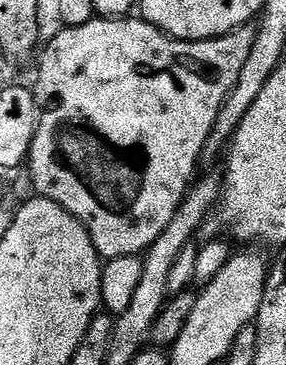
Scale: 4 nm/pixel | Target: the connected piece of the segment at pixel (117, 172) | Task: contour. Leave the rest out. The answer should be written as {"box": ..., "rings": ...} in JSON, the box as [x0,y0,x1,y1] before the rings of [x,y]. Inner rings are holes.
{"box":[26,17,256,261],"rings":[[[97,17],[86,25],[60,29],[48,44],[43,44],[38,55],[40,68],[36,71],[36,83],[34,82],[36,101],[41,105],[56,104],[41,114],[40,123],[36,126],[36,136],[26,160],[26,171],[32,174],[32,183],[36,186],[35,194],[39,198],[54,201],[62,209],[66,209],[66,213],[74,216],[86,229],[86,233],[90,233],[90,241],[94,241],[94,249],[99,253],[101,260],[107,261],[127,255],[143,256],[144,252],[154,245],[154,241],[162,237],[170,221],[174,221],[185,195],[188,194],[188,189],[197,174],[196,166],[201,166],[202,163],[200,154],[206,145],[206,137],[210,137],[214,121],[218,121],[218,113],[234,81],[238,81],[238,73],[242,73],[242,65],[246,65],[246,57],[250,57],[250,49],[254,49],[255,40],[256,27],[245,25],[220,39],[203,39],[197,43],[187,43],[184,39],[173,39],[171,35],[165,35],[153,23],[146,23],[140,17]]]}

